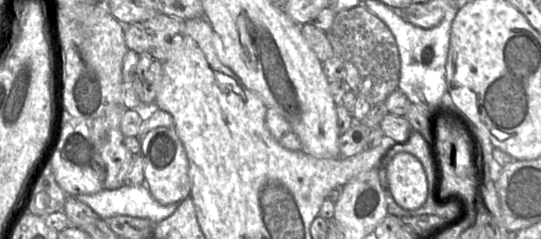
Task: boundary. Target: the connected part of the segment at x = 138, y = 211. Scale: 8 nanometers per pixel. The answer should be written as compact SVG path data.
M145 183L139 186L124 185L115 190L102 190L96 194L82 194L75 197L102 219L127 215L158 223L172 216L179 206L179 203L159 203Z

